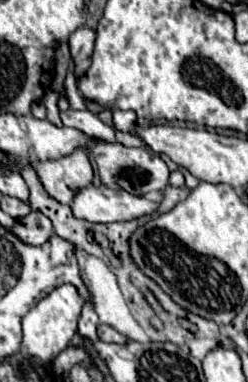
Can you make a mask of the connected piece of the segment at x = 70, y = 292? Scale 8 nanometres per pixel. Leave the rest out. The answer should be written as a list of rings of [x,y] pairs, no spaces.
[[[61,285],[49,297],[41,299],[23,317],[23,347],[25,351],[41,363],[51,363],[63,349],[69,347],[73,335],[77,333],[77,319],[81,313],[81,297],[73,285]]]

